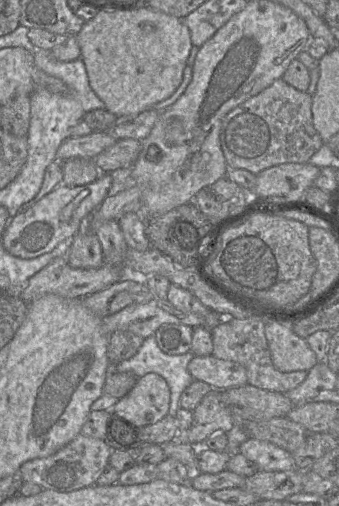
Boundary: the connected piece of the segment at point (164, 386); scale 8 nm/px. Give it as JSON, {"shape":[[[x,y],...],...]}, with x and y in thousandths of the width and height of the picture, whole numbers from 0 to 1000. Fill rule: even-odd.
{"shape":[[[437,737],[413,745],[386,773],[351,789],[322,816],[336,814],[386,838],[419,846],[454,838],[496,820],[504,775],[490,751],[463,737]]]}

